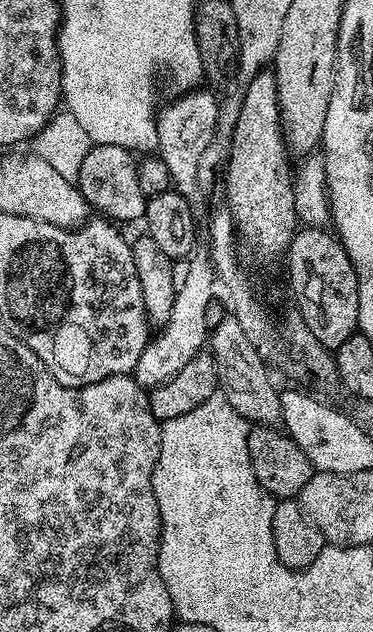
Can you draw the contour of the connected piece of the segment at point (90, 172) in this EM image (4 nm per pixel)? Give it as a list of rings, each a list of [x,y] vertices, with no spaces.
[[[97,144],[92,146],[89,154],[85,154],[85,162],[81,164],[81,174],[77,187],[81,195],[87,199],[88,205],[95,208],[112,222],[119,220],[142,221],[146,214],[148,197],[141,194],[141,186],[137,183],[139,165],[131,149],[121,146]]]

